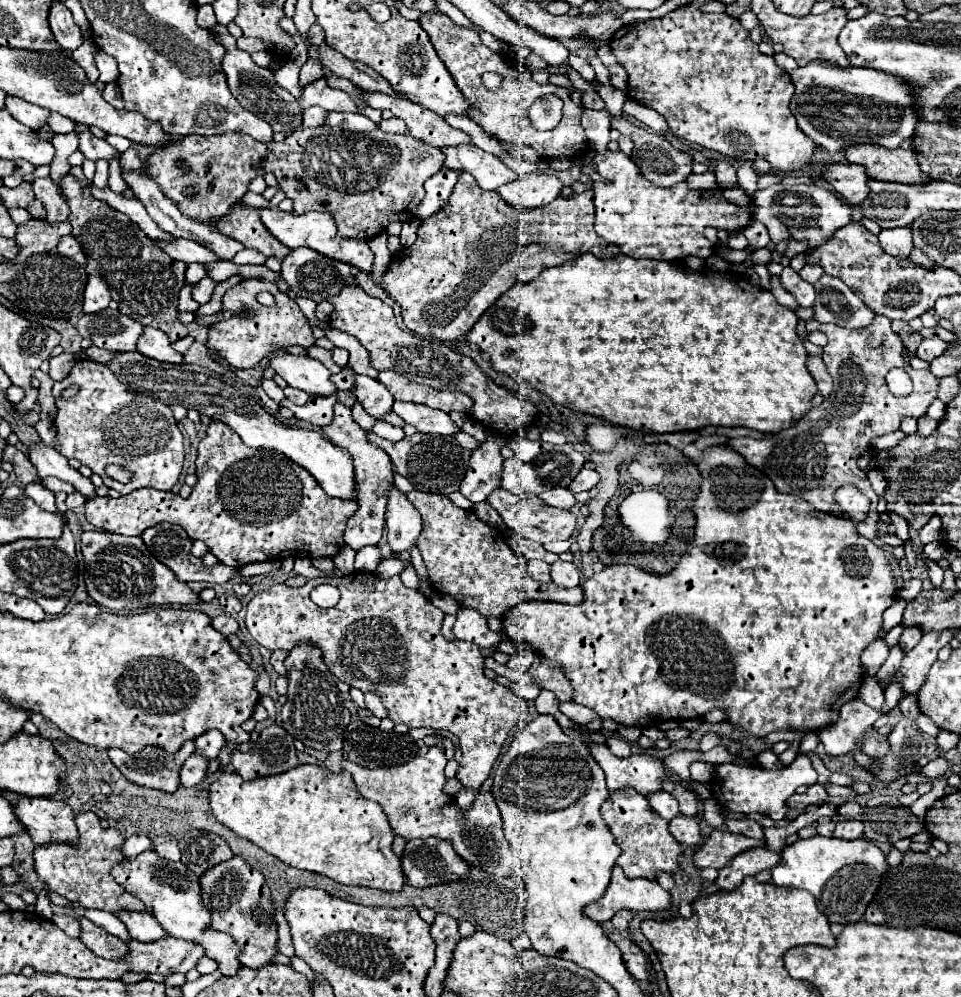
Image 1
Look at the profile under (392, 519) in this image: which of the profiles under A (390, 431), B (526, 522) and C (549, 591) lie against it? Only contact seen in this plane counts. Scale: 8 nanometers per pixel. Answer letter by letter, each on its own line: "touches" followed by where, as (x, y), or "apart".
A: apart
B: apart
C: touches (419, 514)

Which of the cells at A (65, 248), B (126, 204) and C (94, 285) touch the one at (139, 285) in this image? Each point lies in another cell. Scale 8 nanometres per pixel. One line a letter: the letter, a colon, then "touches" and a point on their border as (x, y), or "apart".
A: touches (81, 248)
B: touches (119, 211)
C: touches (104, 281)

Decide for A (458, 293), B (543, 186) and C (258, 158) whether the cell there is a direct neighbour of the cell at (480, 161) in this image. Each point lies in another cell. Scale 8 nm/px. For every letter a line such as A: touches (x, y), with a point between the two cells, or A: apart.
A: touches (476, 181)
B: touches (506, 182)
C: touches (442, 157)

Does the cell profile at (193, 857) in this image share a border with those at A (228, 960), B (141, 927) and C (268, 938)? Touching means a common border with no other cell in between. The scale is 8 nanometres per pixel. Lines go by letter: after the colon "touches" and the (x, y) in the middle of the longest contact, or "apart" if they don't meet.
A: touches (189, 868)
B: apart
C: touches (216, 864)

